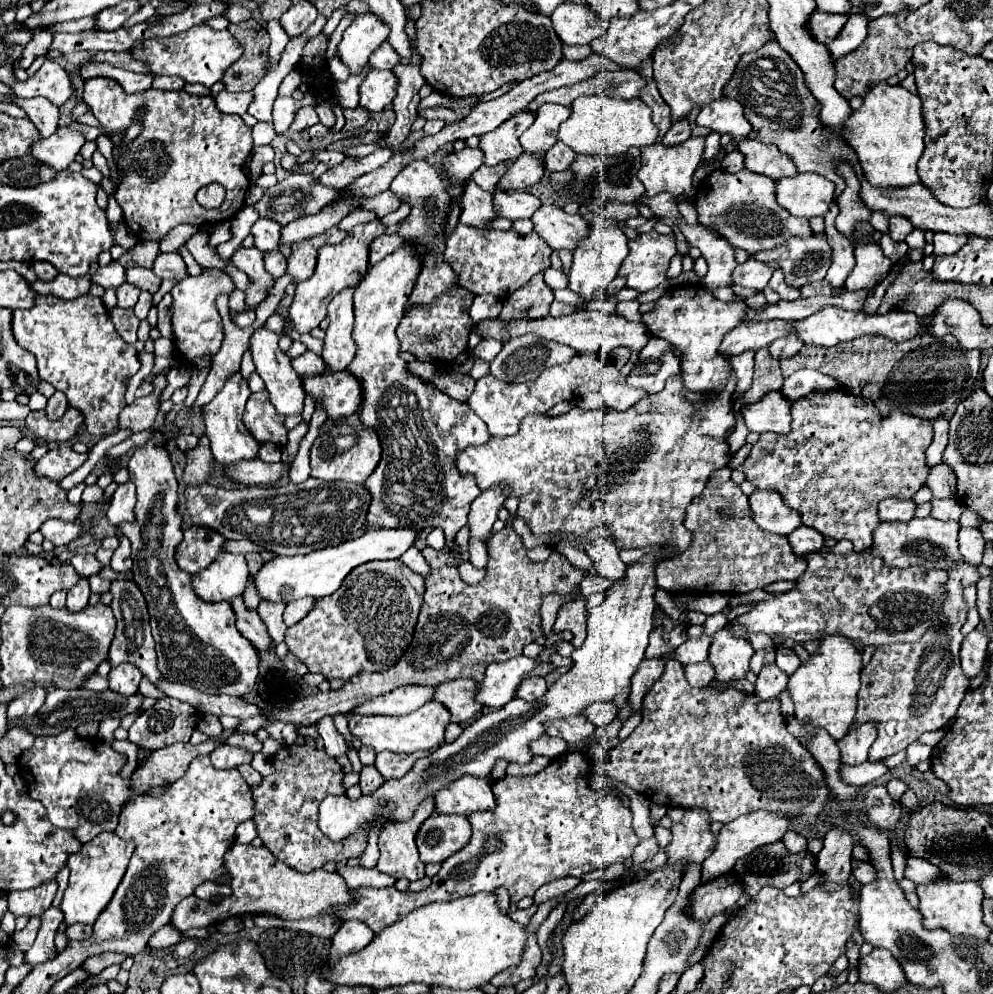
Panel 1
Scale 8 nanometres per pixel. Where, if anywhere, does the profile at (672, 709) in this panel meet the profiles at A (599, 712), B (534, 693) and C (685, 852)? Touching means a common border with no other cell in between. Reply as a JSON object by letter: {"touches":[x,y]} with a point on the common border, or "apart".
{"A":"apart","B":"apart","C":{"touches":[700,809]}}

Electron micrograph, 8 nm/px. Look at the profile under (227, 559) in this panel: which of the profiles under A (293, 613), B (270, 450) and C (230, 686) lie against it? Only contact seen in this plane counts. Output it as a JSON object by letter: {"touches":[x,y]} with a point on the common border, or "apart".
{"A":"apart","B":"apart","C":{"touches":[200,597]}}

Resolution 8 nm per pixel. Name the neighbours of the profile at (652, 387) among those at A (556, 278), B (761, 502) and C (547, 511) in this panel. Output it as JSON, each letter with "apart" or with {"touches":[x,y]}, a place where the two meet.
{"A":"apart","B":"apart","C":{"touches":[664,385]}}

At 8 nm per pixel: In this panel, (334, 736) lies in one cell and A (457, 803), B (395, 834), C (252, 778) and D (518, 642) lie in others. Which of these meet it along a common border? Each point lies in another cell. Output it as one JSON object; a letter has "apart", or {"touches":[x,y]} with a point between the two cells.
{"A":"apart","B":"apart","C":"apart","D":{"touches":[323,717]}}

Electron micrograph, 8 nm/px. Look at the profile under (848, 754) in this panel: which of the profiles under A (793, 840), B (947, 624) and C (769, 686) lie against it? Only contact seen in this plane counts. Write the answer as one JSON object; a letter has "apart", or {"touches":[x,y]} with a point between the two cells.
{"A":"apart","B":{"touches":[876,734]},"C":"apart"}

